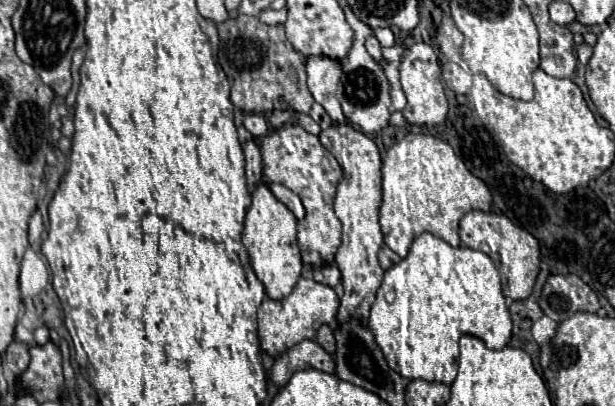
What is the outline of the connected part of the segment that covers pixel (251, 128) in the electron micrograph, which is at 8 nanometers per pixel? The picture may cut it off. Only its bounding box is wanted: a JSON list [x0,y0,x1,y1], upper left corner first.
[243,115,269,137]

